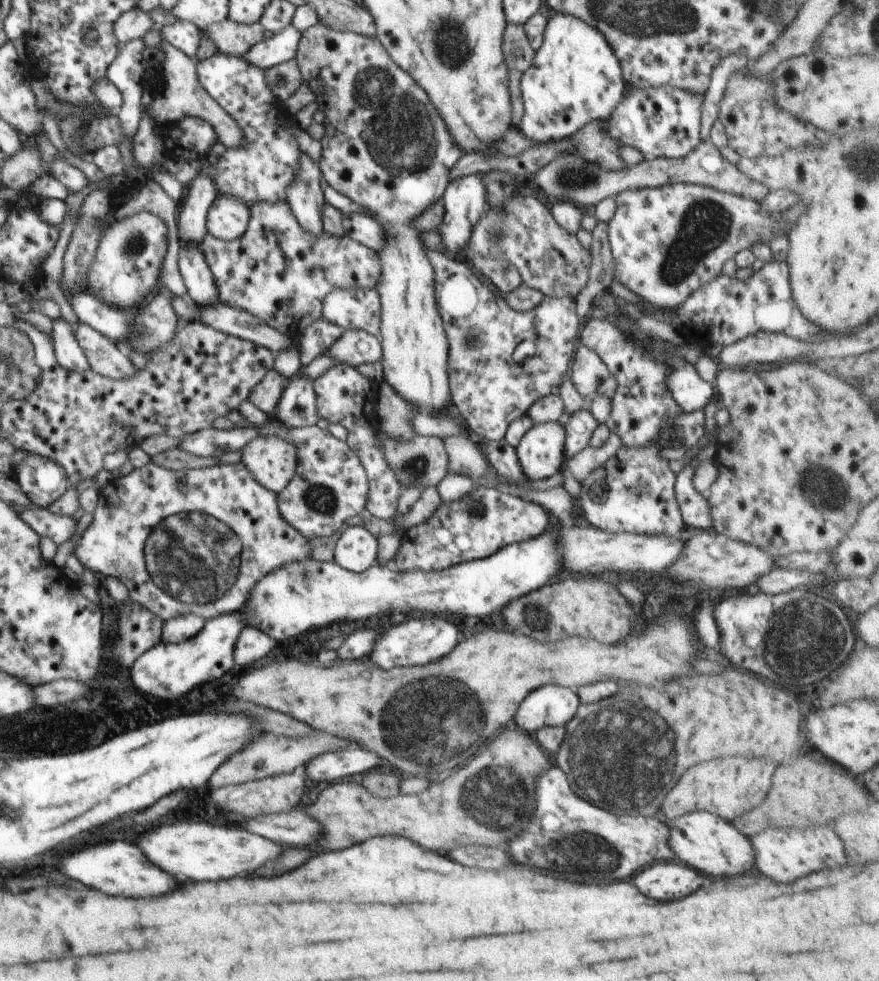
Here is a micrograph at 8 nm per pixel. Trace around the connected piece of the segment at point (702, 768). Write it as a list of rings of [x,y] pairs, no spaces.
[[[718,758],[712,762],[696,764],[686,770],[682,780],[671,789],[668,800],[660,809],[660,815],[667,820],[680,818],[688,812],[704,811],[720,818],[734,820],[744,812],[756,808],[756,804],[764,802],[772,782],[772,774],[776,770],[776,762],[770,760],[744,760],[744,758]]]

